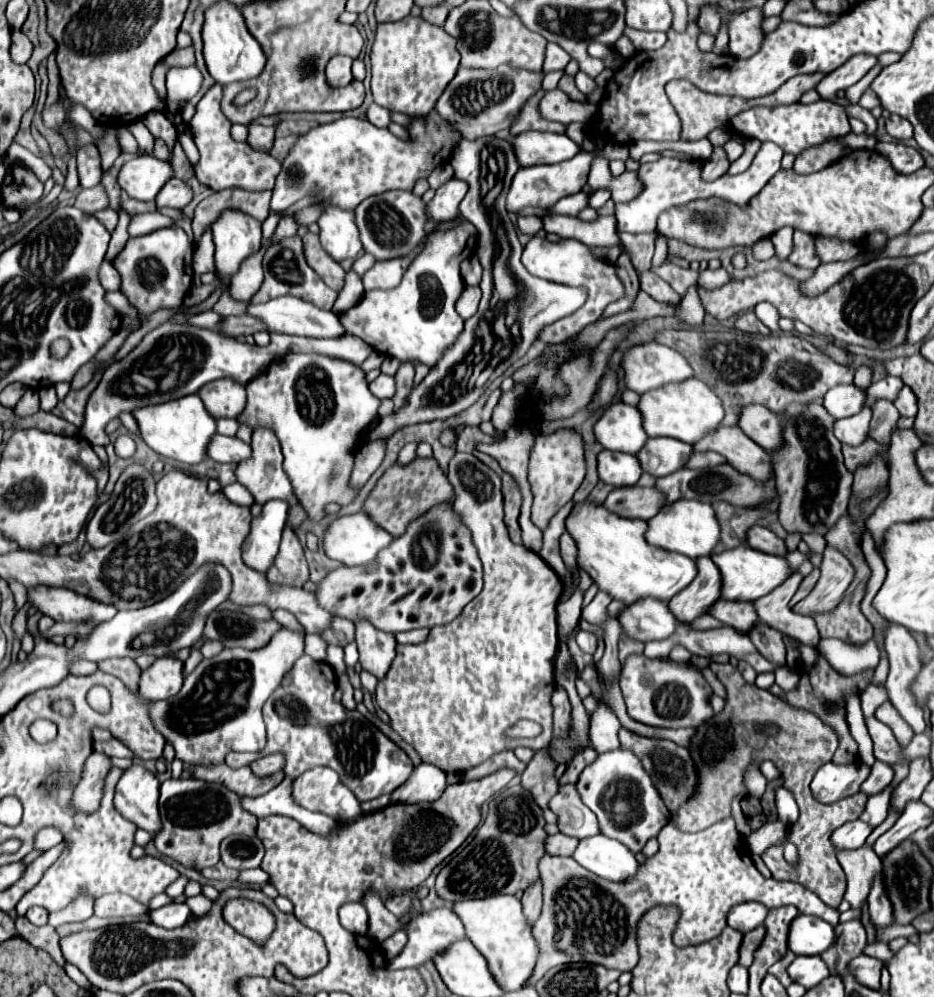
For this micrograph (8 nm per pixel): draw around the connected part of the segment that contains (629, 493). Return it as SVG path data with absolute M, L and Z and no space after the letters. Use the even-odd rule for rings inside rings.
M620 487L608 493L604 507L620 517L648 521L660 511L658 491L654 487Z

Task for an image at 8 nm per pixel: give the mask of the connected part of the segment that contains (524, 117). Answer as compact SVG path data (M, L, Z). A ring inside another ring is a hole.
M540 89L534 97L528 99L528 103L524 105L524 109L520 111L518 121L510 129L512 137L516 137L516 135L520 135L524 131L530 131L530 129L534 129L534 131L552 131L552 133L564 133L566 131L566 125L546 121L546 119L542 119L538 115L538 101L542 99L542 95L544 95L544 91Z

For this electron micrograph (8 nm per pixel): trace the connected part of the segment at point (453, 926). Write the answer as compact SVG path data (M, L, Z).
M434 909L434 911L428 911L428 913L422 913L422 915L416 915L410 923L408 923L408 943L406 947L402 949L402 953L398 957L394 957L390 961L390 967L394 969L404 969L404 967L422 967L424 963L428 961L434 961L436 955L440 955L442 951L446 951L452 943L460 941L460 939L466 939L466 933L464 933L464 925L460 921L458 915L454 915L452 909Z

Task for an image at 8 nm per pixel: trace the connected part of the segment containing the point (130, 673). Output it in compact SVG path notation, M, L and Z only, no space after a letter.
M106 659L98 663L104 673L112 673L118 679L122 679L130 689L138 689L138 677L140 669L132 659Z

